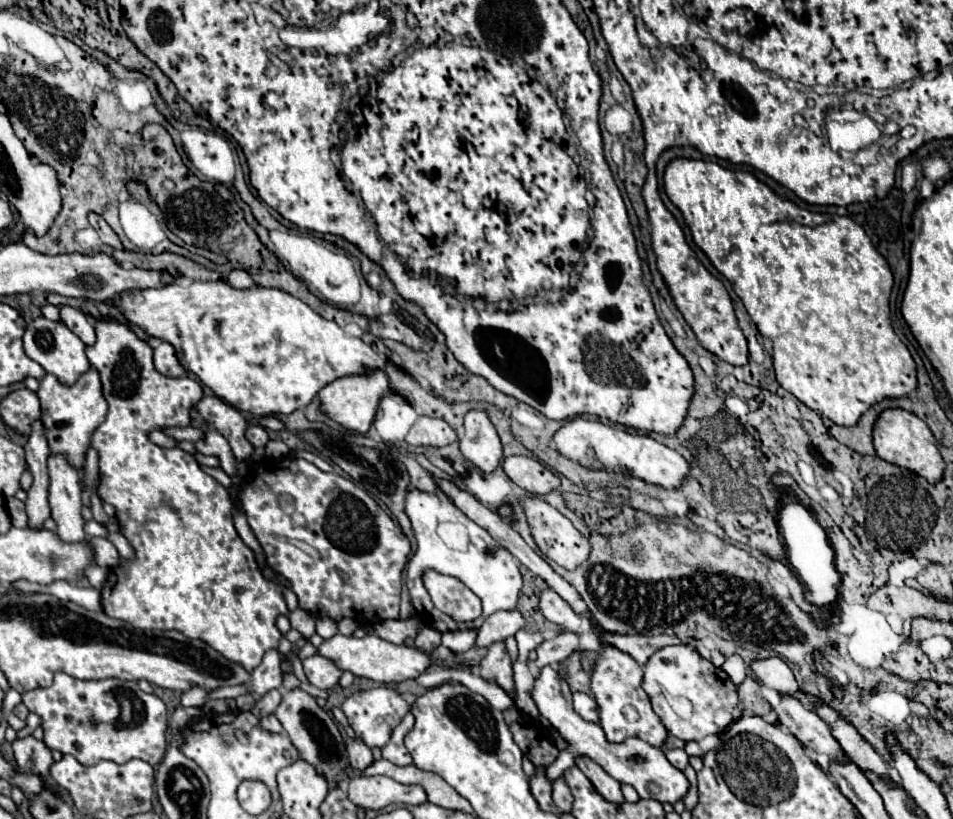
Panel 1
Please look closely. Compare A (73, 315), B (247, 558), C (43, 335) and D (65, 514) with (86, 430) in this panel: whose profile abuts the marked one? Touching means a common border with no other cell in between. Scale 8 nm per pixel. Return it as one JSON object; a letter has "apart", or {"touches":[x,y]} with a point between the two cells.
{"A":"apart","B":{"touches":[105,403]},"C":{"touches":[67,384]},"D":{"touches":[67,461]}}

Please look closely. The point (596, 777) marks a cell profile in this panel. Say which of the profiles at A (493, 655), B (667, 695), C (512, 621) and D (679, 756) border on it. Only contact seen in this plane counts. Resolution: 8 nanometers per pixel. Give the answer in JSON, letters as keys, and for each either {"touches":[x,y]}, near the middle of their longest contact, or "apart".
{"A":"apart","B":"apart","C":"apart","D":"apart"}

